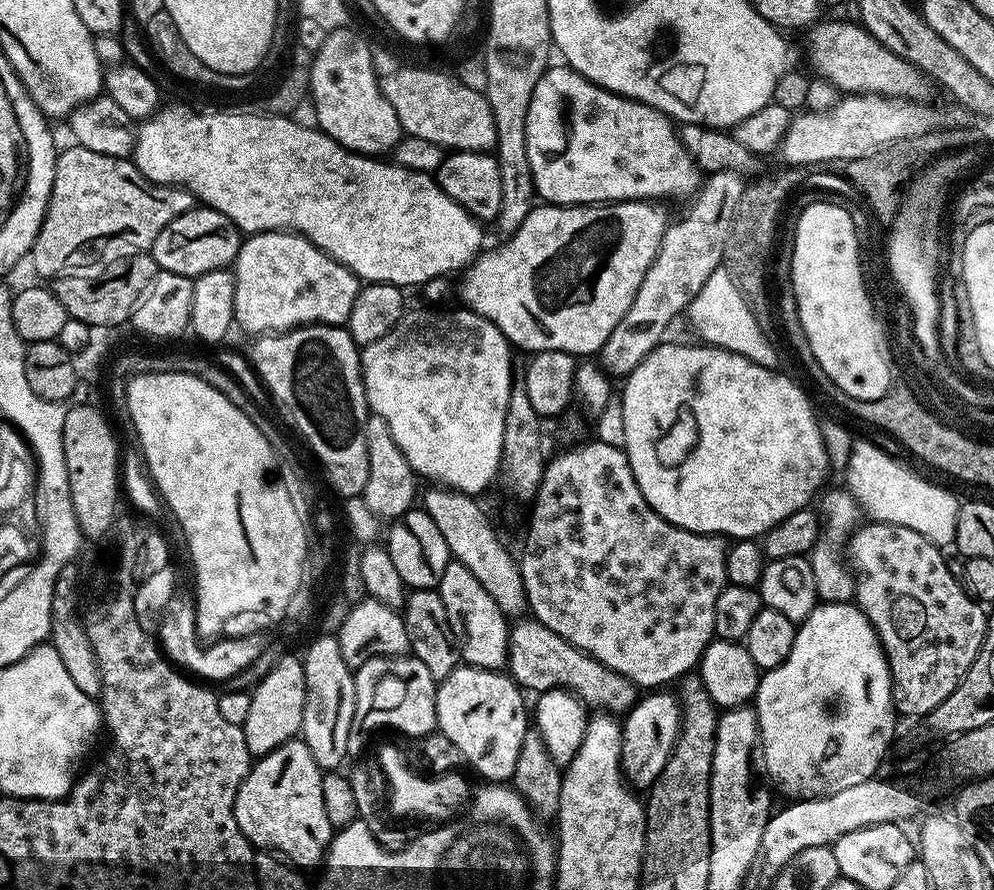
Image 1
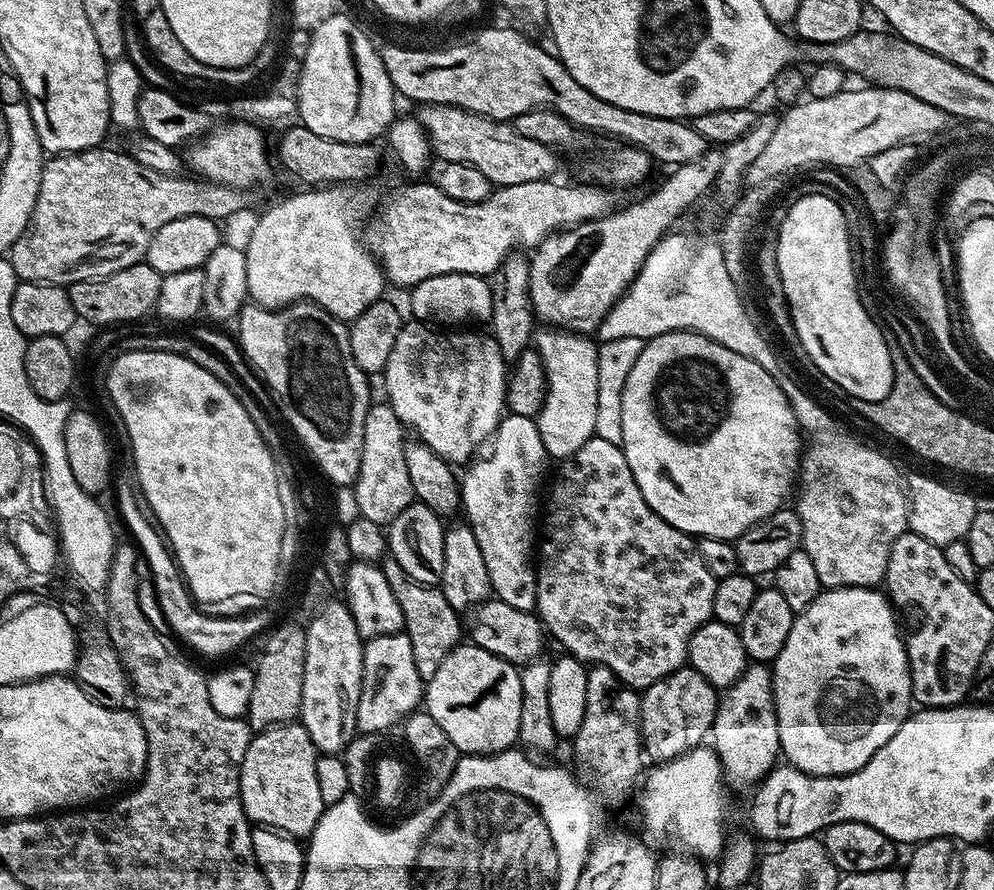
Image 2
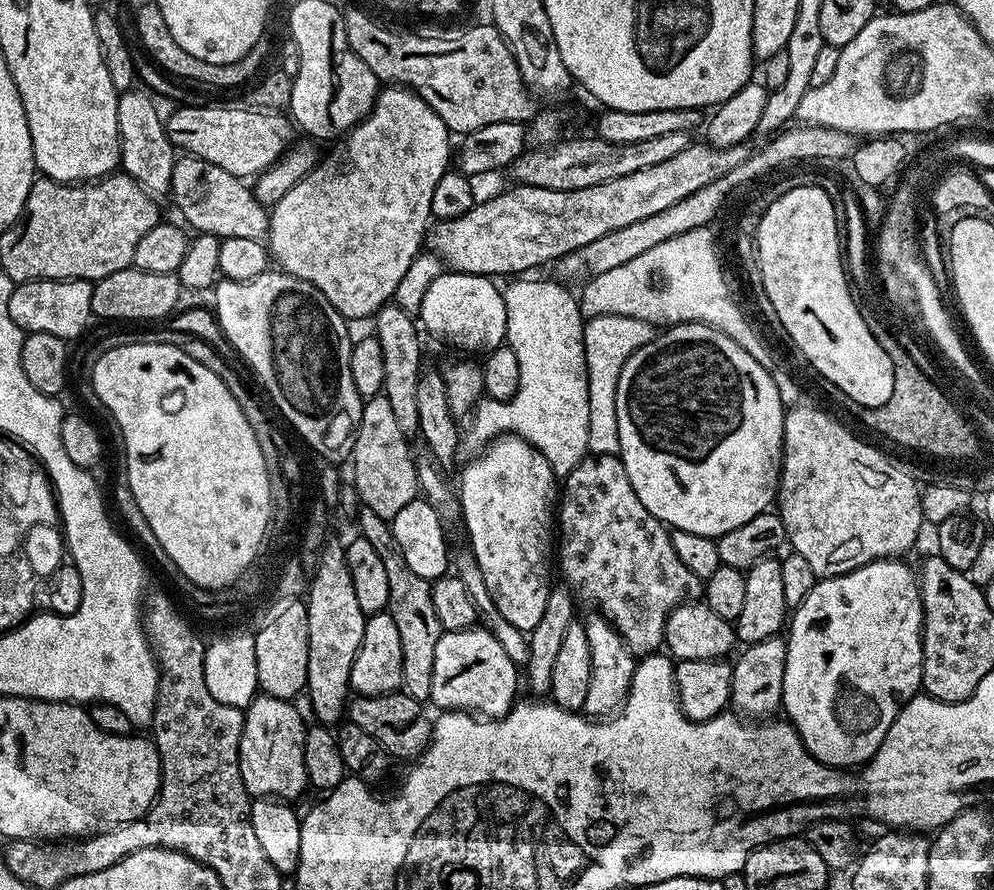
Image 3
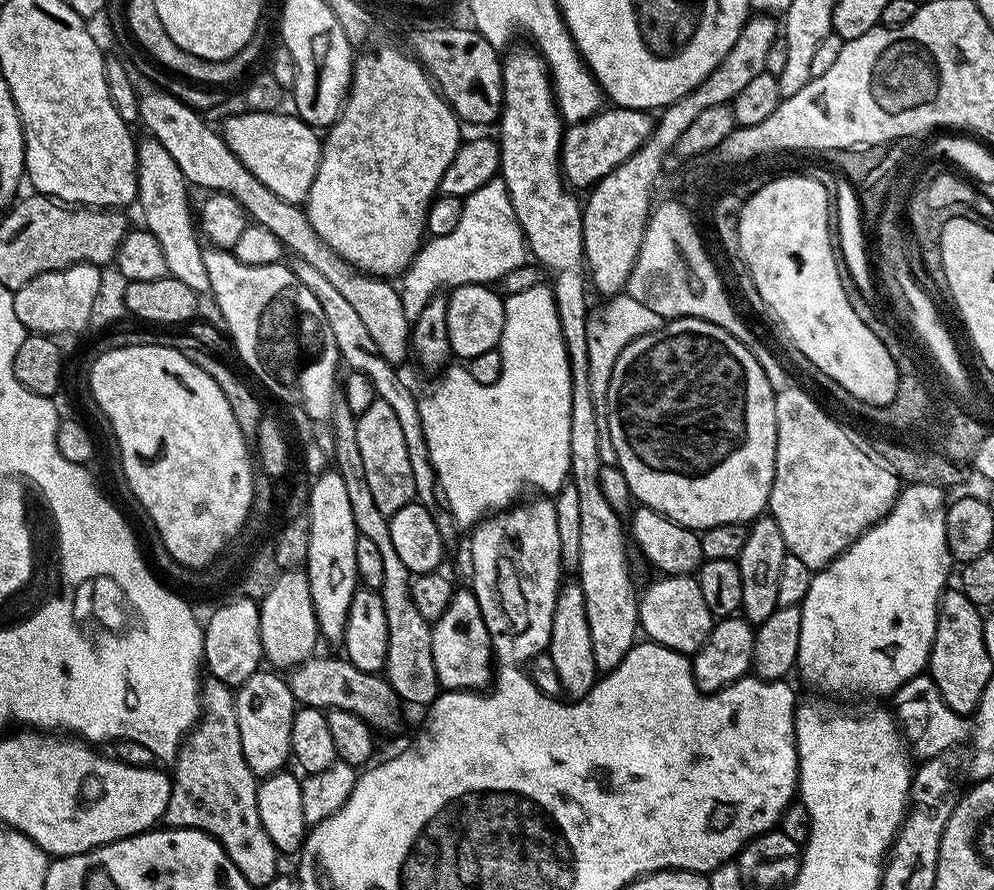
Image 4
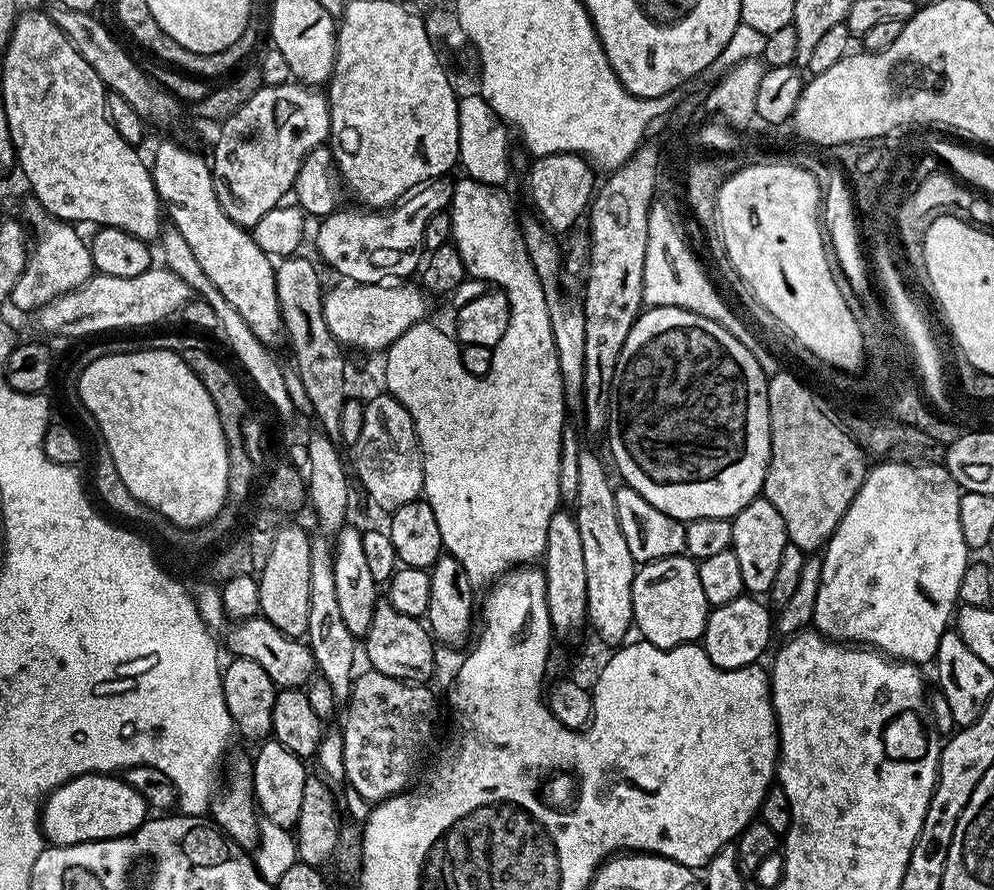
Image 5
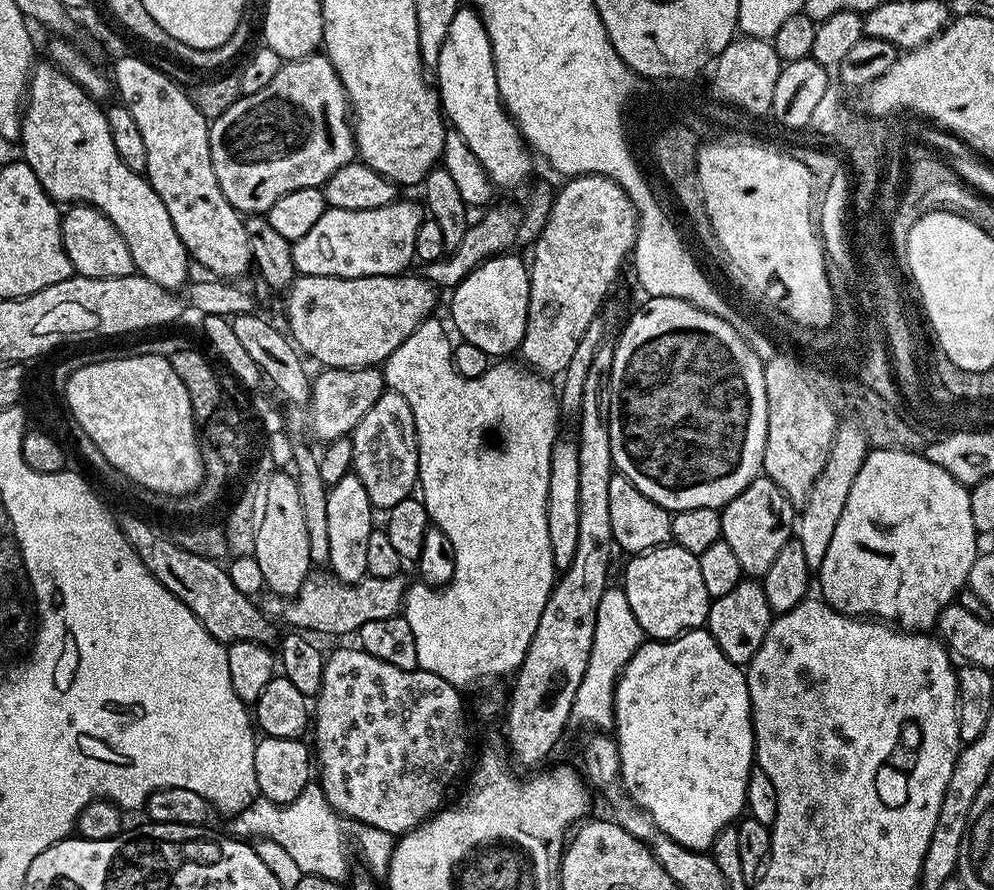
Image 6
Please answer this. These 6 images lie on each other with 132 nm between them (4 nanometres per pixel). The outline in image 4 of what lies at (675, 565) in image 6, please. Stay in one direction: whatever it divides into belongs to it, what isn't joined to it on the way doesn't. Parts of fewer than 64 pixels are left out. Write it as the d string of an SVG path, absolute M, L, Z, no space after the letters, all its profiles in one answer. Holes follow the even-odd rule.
M661 575L648 589L643 589L639 597L640 623L649 641L661 644L675 652L695 654L712 633L714 617L710 606L702 598L702 590L698 590L695 575L665 576Z

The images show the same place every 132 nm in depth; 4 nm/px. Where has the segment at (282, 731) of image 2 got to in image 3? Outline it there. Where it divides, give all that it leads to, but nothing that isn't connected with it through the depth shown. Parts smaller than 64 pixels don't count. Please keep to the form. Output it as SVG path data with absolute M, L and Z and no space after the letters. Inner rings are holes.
M257 694L244 712L240 739L240 773L249 797L296 802L309 787L304 765L306 723L291 700Z

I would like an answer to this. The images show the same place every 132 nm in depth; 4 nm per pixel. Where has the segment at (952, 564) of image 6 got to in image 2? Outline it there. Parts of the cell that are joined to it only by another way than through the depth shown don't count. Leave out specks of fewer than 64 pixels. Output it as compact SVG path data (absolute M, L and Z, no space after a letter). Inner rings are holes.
M833 588L821 591L793 619L790 638L786 638L786 646L782 646L772 661L770 671L783 759L788 759L785 761L799 772L809 772L811 776L845 776L866 766L866 762L898 734L902 722L914 708L908 650L898 627L897 613L880 590Z

